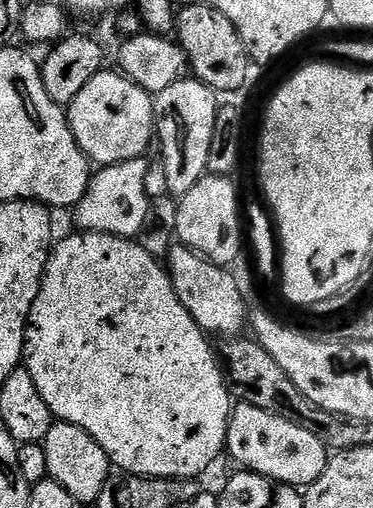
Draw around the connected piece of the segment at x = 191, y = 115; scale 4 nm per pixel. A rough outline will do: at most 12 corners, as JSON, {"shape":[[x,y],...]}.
{"shape":[[182,79],[156,94],[174,195],[206,176],[219,97]]}

